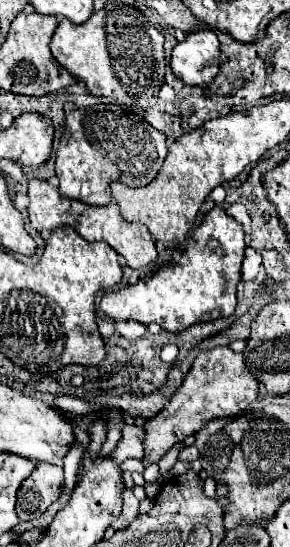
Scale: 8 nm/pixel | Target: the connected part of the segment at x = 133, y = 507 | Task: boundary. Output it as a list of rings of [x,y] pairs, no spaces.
[[[126,488],[126,490],[122,492],[122,498],[124,498],[122,512],[120,512],[120,516],[112,522],[112,528],[114,528],[114,530],[128,528],[128,526],[130,526],[130,522],[138,516],[138,506],[140,506],[140,502],[134,498],[132,490],[128,490],[128,488]]]

